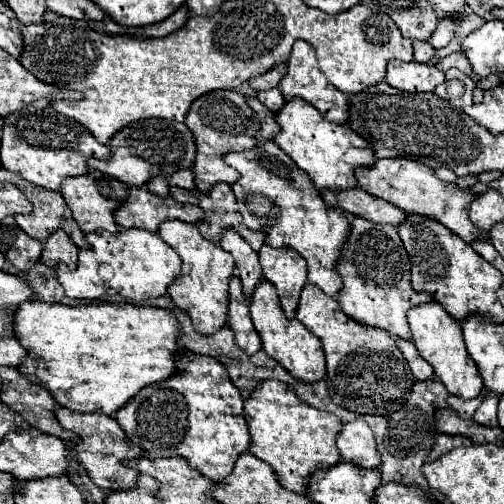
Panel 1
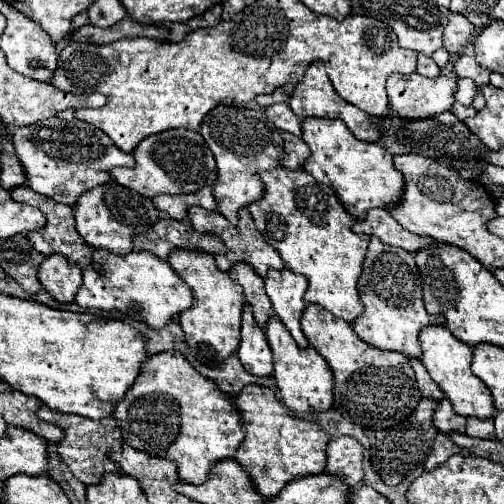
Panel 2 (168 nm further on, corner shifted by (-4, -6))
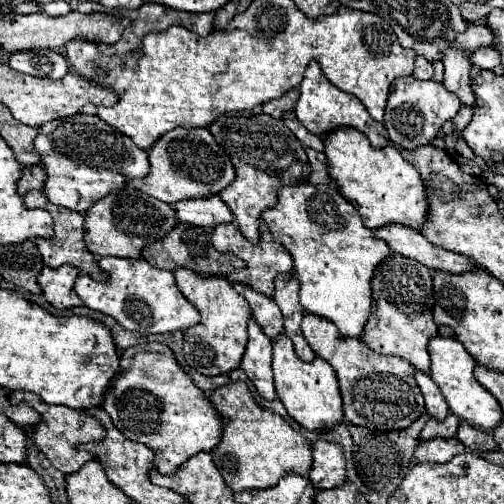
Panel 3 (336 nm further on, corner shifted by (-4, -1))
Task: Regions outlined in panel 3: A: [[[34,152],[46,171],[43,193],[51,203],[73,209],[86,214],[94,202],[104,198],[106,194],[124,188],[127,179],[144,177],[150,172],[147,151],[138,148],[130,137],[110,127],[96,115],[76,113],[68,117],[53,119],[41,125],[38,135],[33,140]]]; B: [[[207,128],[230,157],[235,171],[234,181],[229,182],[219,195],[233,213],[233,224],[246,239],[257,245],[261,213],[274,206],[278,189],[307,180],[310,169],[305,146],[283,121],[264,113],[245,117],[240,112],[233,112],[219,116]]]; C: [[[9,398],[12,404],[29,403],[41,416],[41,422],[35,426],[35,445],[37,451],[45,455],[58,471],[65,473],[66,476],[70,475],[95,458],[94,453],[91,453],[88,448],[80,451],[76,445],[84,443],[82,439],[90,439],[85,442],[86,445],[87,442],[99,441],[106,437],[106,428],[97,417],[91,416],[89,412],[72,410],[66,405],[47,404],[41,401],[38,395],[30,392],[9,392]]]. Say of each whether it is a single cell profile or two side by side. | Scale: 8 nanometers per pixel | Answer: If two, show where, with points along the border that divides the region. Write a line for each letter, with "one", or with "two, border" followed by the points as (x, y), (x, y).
A: one
B: one
C: one

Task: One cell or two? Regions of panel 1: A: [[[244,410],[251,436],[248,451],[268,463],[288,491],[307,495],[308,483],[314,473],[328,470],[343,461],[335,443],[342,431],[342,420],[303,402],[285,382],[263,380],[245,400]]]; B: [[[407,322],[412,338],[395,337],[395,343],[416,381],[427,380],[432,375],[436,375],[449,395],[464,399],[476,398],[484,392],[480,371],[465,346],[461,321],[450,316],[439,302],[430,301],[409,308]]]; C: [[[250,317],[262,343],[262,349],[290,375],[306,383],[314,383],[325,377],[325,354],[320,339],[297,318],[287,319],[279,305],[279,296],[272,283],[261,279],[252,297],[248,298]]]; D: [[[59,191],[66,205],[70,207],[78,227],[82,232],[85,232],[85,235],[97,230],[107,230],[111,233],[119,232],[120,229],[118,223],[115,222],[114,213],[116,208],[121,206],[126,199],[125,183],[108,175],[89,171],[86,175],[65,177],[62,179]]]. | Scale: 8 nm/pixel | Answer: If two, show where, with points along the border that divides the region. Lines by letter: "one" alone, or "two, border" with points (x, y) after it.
A: one
B: two, border (411, 338), (415, 348), (429, 363), (435, 374)
C: one
D: one

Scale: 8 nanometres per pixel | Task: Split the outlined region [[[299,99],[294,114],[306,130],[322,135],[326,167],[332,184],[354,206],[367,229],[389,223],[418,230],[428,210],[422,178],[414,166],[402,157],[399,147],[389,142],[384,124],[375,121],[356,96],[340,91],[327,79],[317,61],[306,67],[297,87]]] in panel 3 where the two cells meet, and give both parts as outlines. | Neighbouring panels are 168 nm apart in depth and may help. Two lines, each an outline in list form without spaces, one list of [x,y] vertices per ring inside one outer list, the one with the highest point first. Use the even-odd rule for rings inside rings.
[[[311,61],[306,67],[304,78],[302,78],[297,88],[299,90],[299,99],[293,109],[294,114],[310,133],[324,135],[326,132],[331,132],[338,127],[348,126],[364,133],[374,147],[382,148],[390,143],[384,124],[375,121],[356,96],[340,91],[338,87],[330,83],[317,61]]]
[[[348,126],[326,132],[322,138],[328,176],[346,201],[354,206],[367,229],[378,229],[389,223],[407,225],[416,230],[422,227],[428,210],[424,184],[418,170],[404,160],[398,146],[389,143],[382,148],[374,147],[364,133]]]

